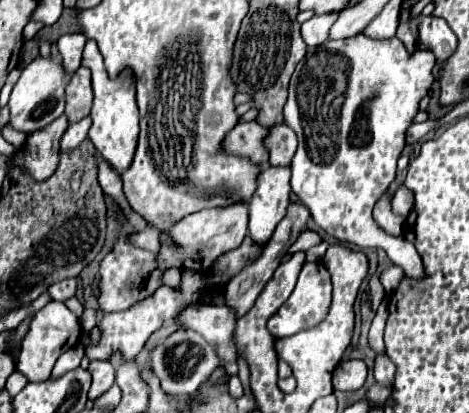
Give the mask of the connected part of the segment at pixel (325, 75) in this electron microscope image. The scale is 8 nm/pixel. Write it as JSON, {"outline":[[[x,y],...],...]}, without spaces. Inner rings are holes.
{"outline":[[[365,35],[325,41],[321,47],[309,47],[305,59],[297,65],[291,83],[289,99],[285,103],[285,123],[297,133],[299,147],[291,163],[291,187],[297,197],[309,207],[315,223],[339,241],[353,243],[357,247],[385,249],[389,259],[399,265],[405,275],[421,279],[423,265],[417,249],[405,237],[393,237],[381,231],[371,217],[373,205],[385,193],[395,179],[397,159],[405,147],[407,127],[413,123],[419,111],[419,101],[433,85],[435,57],[431,51],[407,53],[405,45],[393,37],[385,41],[373,41]]]}

